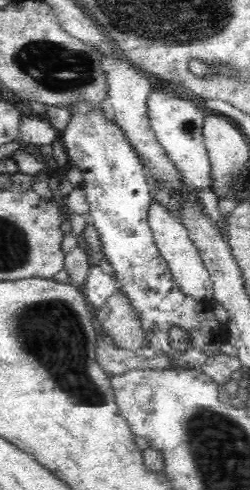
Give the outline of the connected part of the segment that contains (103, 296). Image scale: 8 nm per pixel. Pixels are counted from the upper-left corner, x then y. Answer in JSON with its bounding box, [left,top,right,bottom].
[84,264,117,310]

